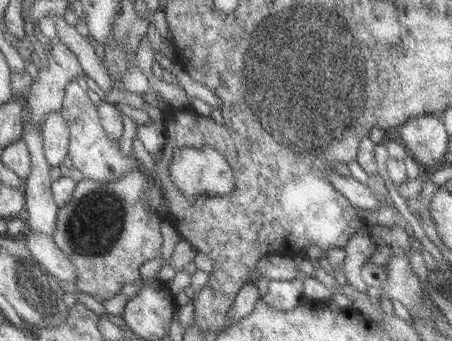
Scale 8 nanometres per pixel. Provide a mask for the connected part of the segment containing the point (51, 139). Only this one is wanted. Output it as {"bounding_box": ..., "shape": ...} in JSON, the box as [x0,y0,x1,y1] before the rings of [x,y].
{"bounding_box":[39,111,69,168],"shape":[[[61,111],[46,115],[39,125],[41,133],[43,156],[50,167],[61,168],[69,144],[69,131]]]}

